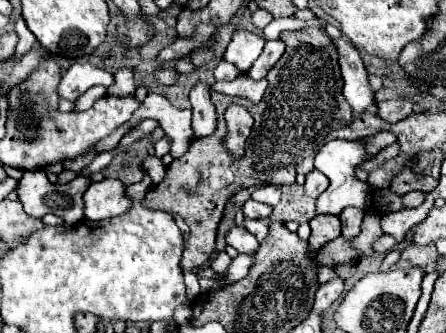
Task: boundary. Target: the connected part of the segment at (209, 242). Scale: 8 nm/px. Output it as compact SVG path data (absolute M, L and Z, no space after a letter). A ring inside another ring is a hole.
M306 28L306 30L298 30L298 32L284 32L280 36L280 40L286 44L286 52L284 52L284 58L280 58L280 62L268 74L270 86L268 86L262 102L260 104L248 102L248 112L254 118L254 128L252 128L252 136L248 138L248 142L244 146L244 154L236 158L228 150L224 150L224 144L222 144L222 140L226 136L224 110L232 102L240 104L242 98L232 98L232 96L220 94L216 90L210 90L210 96L212 96L216 112L218 112L216 132L210 138L194 140L182 158L172 160L172 164L166 168L164 180L160 184L152 186L142 200L144 208L158 208L162 212L174 212L180 218L184 218L186 224L190 226L190 236L184 244L184 254L182 254L182 262L180 262L182 270L200 268L212 256L214 246L216 246L218 222L220 222L224 206L232 194L236 194L238 190L248 188L248 186L262 186L262 184L288 186L288 184L294 184L294 180L296 180L294 166L300 160L304 160L306 156L314 154L316 148L320 148L324 144L326 136L332 130L338 130L342 126L348 126L348 122L352 122L352 108L342 98L342 74L340 74L340 66L338 66L338 54L336 54L332 40L324 34L324 30Z

